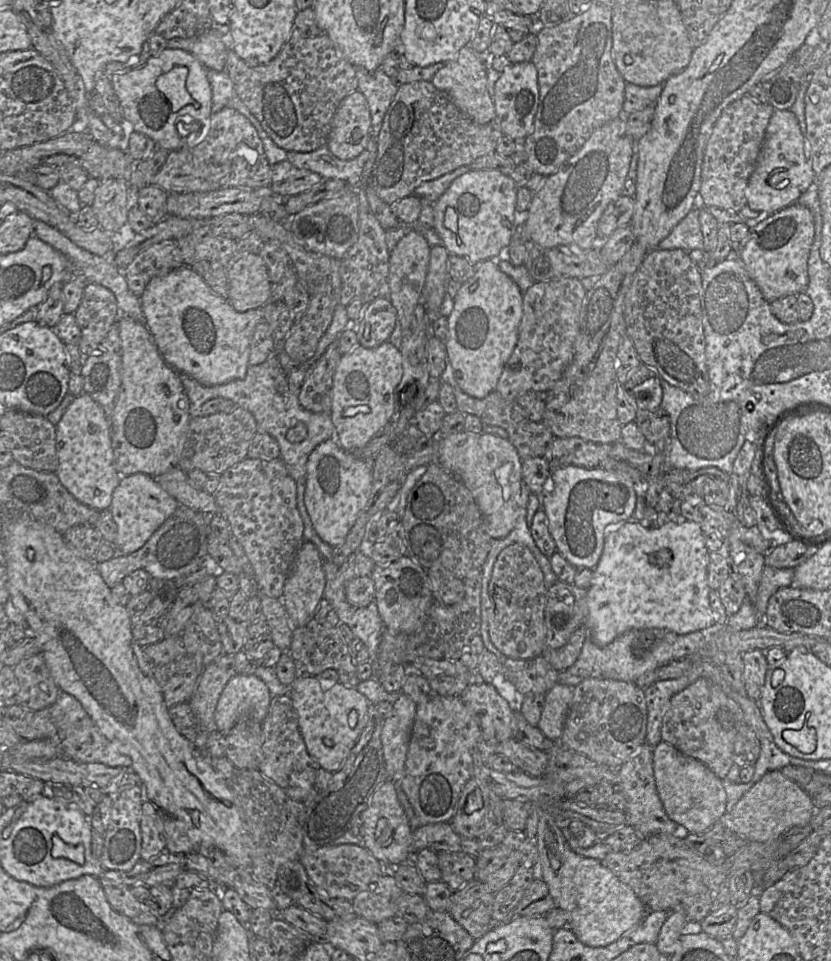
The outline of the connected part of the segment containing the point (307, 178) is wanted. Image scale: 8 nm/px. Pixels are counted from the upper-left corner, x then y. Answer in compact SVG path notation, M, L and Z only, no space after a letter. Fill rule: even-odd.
M285 160L272 165L271 189L275 195L287 198L310 190L323 178L312 171L299 169Z

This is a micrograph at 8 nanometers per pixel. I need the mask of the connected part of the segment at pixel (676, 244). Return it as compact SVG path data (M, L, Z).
M696 203L688 214L672 229L669 235L664 238L658 245L659 249L683 249L687 252L692 250L701 250L703 254L706 254L704 250L704 238L701 231L699 222L699 210L702 208L701 203Z

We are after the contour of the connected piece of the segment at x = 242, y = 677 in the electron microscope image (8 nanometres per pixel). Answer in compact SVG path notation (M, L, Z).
M236 674L226 684L215 709L216 730L227 734L240 720L263 723L272 696L267 685L254 674Z

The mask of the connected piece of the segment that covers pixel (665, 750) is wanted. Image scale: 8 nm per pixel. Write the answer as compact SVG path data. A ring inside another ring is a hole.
M662 740L653 750L653 770L656 789L665 812L672 821L685 827L689 833L707 830L726 813L727 796L722 779L696 758L686 756L673 745Z

